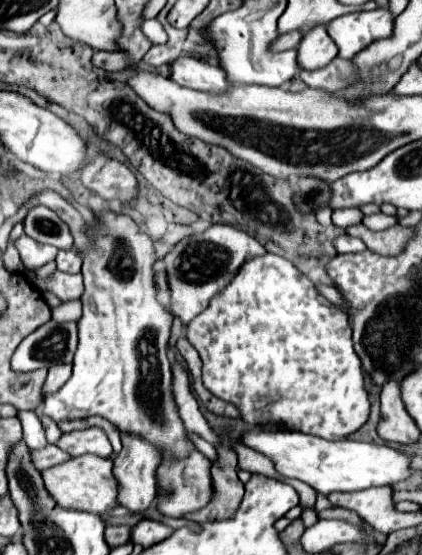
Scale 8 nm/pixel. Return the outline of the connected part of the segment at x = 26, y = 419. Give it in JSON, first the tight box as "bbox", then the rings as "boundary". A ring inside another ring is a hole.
{"bbox":[17,412,47,450],"boundary":[[[19,412],[17,418],[23,424],[23,436],[29,448],[33,450],[41,450],[47,446],[47,438],[45,438],[45,428],[39,420],[39,416],[35,412]]]}

